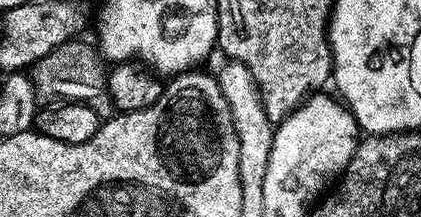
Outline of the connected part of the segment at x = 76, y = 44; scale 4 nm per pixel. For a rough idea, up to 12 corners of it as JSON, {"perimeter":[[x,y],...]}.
{"perimeter":[[73,40],[31,67],[37,95],[113,113],[106,59]]}

